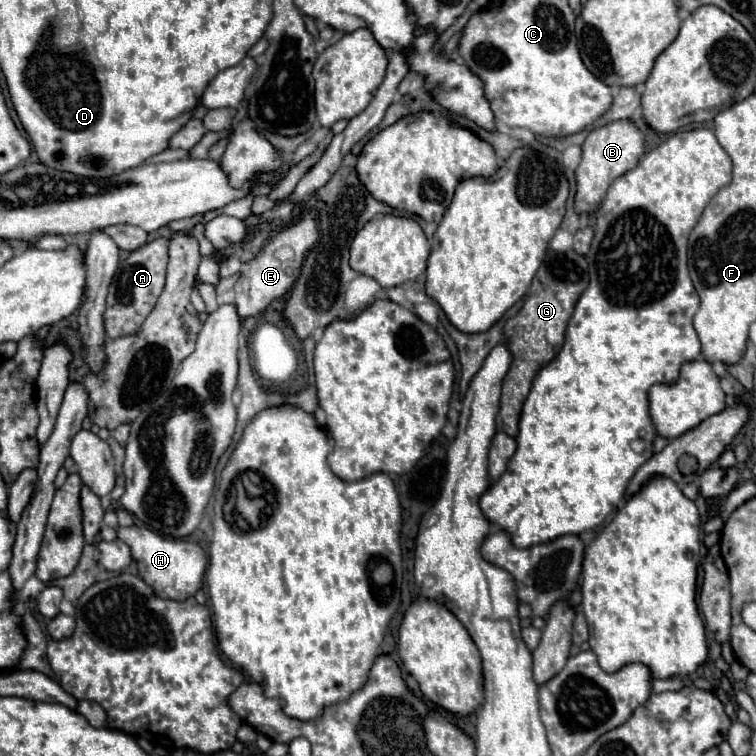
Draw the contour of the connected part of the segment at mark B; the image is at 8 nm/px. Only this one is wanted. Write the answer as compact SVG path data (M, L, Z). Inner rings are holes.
M615 121L615 123L609 123L605 127L591 131L583 143L583 159L575 171L575 183L577 183L575 211L593 213L603 201L609 185L617 177L631 171L639 163L643 151L645 151L643 133L631 121Z

